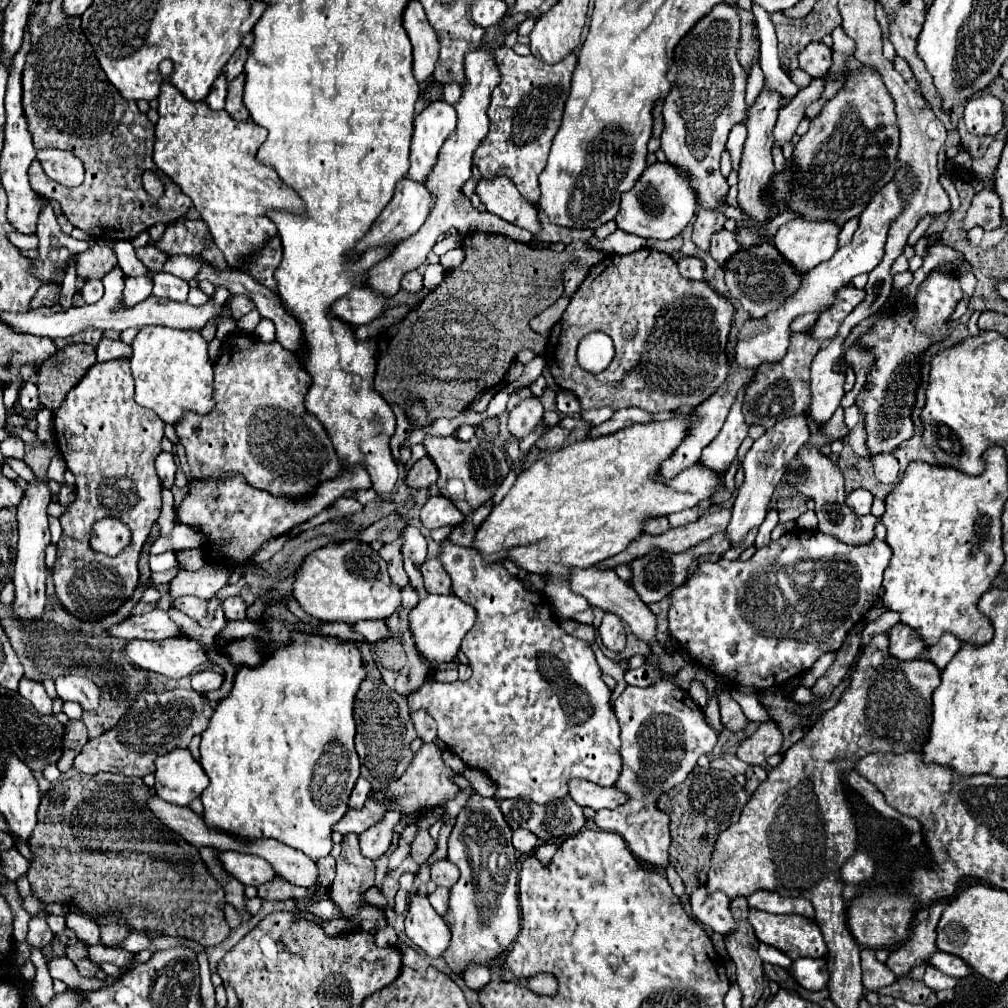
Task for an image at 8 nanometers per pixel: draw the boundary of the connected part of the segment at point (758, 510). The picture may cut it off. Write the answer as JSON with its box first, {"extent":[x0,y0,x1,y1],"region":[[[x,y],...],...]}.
{"extent":[727,414,809,546],"region":[[[799,414],[799,416],[789,416],[787,420],[779,420],[779,424],[775,424],[773,428],[769,428],[759,440],[753,442],[753,446],[749,448],[749,452],[743,458],[743,470],[745,470],[745,482],[737,492],[733,510],[731,510],[731,522],[727,526],[727,536],[731,538],[733,546],[739,544],[739,540],[755,526],[761,526],[767,514],[767,504],[773,498],[775,486],[779,484],[787,460],[791,460],[791,456],[795,456],[795,452],[809,440],[809,424],[807,424],[807,414]]]}

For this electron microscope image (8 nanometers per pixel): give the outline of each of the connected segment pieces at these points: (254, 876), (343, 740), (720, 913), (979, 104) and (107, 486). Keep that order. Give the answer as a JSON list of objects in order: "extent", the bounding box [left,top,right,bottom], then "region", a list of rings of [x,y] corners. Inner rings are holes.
[{"extent":[217,852,277,886],"region":[[[217,852],[219,860],[223,862],[223,868],[241,880],[245,886],[261,886],[277,876],[273,866],[253,854],[239,854],[239,852]]]},{"extent":[201,634,365,860],"region":[[[295,634],[295,642],[291,646],[275,650],[261,666],[257,668],[239,668],[235,676],[235,684],[231,694],[219,702],[215,708],[215,714],[209,722],[209,728],[201,734],[201,768],[209,776],[209,786],[201,794],[203,802],[203,820],[209,828],[227,832],[231,836],[237,836],[241,840],[257,840],[257,838],[275,838],[283,844],[289,844],[291,848],[301,850],[311,860],[319,860],[327,856],[333,848],[331,842],[331,828],[337,824],[345,812],[349,794],[355,786],[355,780],[359,778],[359,758],[353,746],[355,736],[355,720],[353,720],[353,702],[355,692],[359,690],[359,684],[363,682],[365,668],[361,664],[361,654],[353,642],[341,642],[337,638],[323,638],[323,636],[307,636],[307,634]]]},{"extent":[691,888,737,936],"region":[[[697,888],[691,894],[691,912],[721,936],[729,936],[737,928],[729,910],[729,900],[723,896],[723,892],[707,896],[707,888]]]},{"extent":[965,94,1005,136],"region":[[[991,94],[975,96],[965,106],[967,130],[977,136],[995,136],[1005,124],[1003,102]]]},{"extent":[53,360,163,620],"region":[[[129,360],[95,364],[55,412],[57,446],[77,478],[77,500],[59,518],[63,534],[57,542],[53,582],[61,606],[79,620],[97,620],[117,612],[137,588],[137,560],[161,510],[163,488],[155,472],[155,458],[161,454],[163,430],[163,420],[133,400]],[[107,516],[123,520],[133,534],[131,548],[119,558],[107,558],[89,548],[95,520]]]}]

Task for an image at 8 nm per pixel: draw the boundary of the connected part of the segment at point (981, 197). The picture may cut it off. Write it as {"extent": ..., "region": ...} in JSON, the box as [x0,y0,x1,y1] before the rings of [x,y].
{"extent":[963,190,1001,232],"region":[[[979,190],[963,218],[963,232],[981,226],[983,230],[993,230],[1001,226],[1001,200],[993,190]]]}

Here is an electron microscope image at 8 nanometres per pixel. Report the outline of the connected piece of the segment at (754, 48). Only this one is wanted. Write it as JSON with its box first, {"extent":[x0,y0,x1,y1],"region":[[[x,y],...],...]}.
{"extent":[737,6,759,74],"region":[[[737,6],[739,18],[741,18],[741,34],[739,34],[739,48],[737,48],[737,58],[741,68],[749,74],[753,62],[759,62],[759,40],[755,40],[755,32],[757,32],[757,24],[755,24],[755,16],[749,10],[743,10],[741,6]]]}

